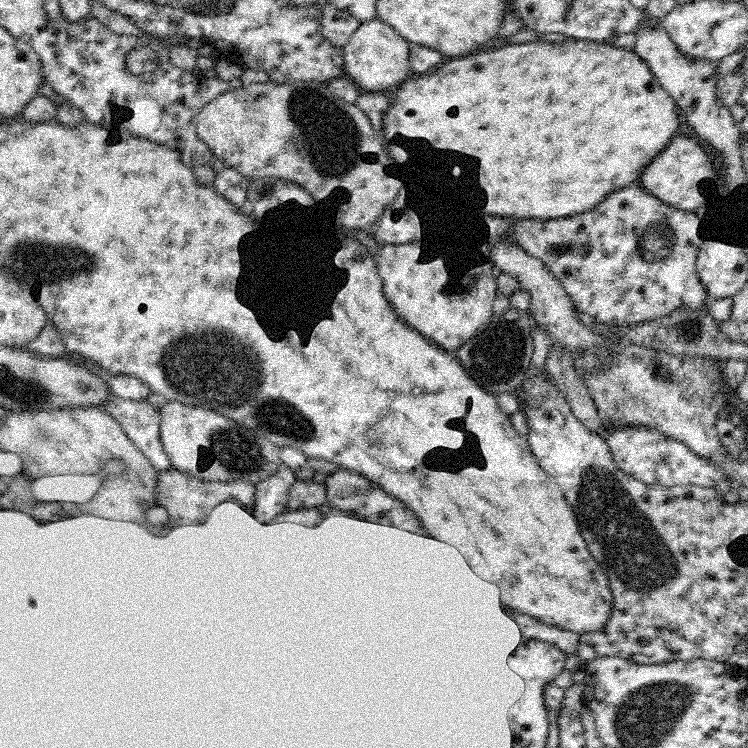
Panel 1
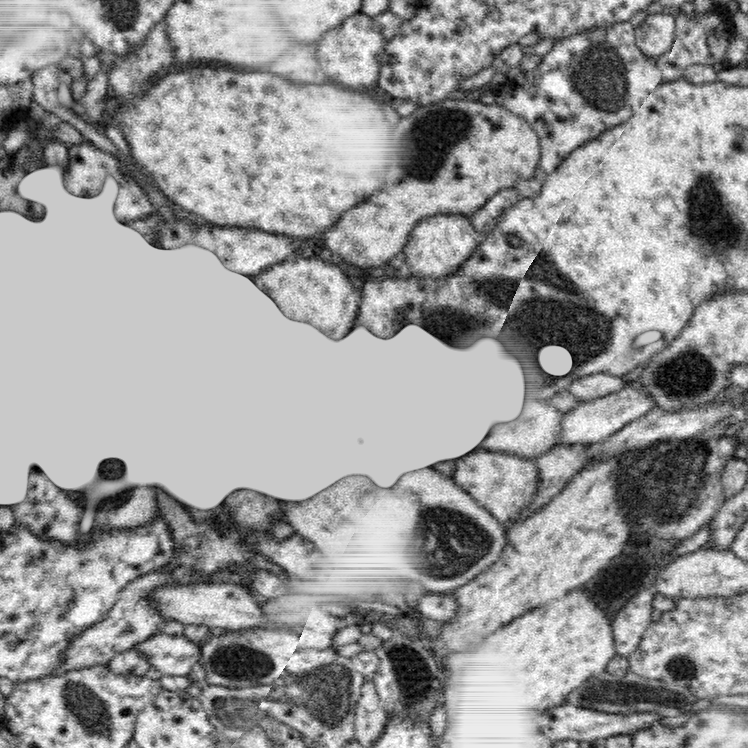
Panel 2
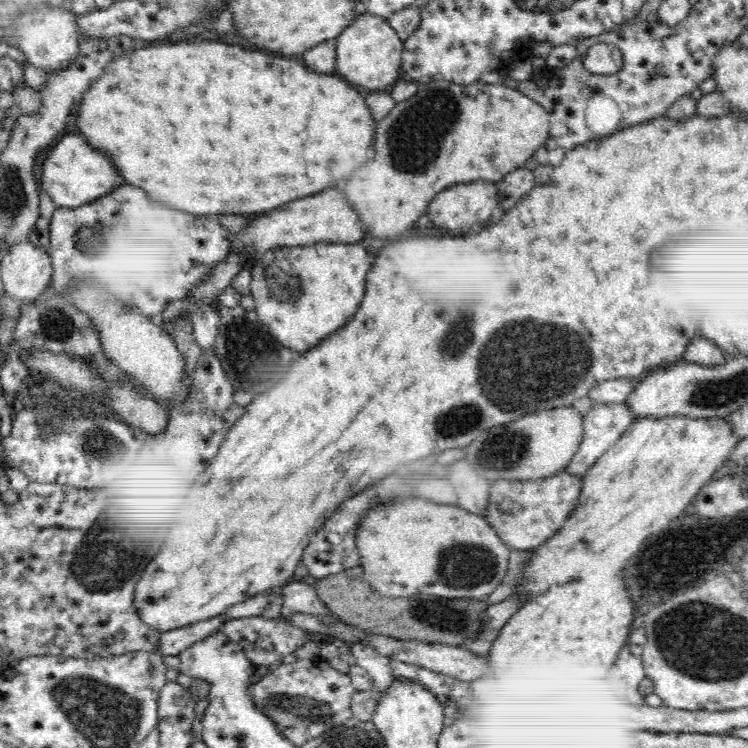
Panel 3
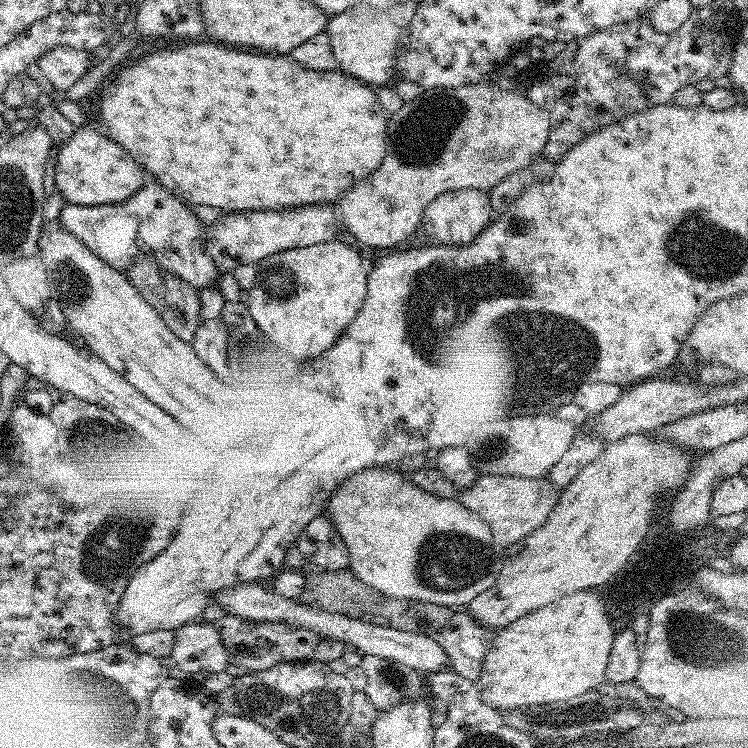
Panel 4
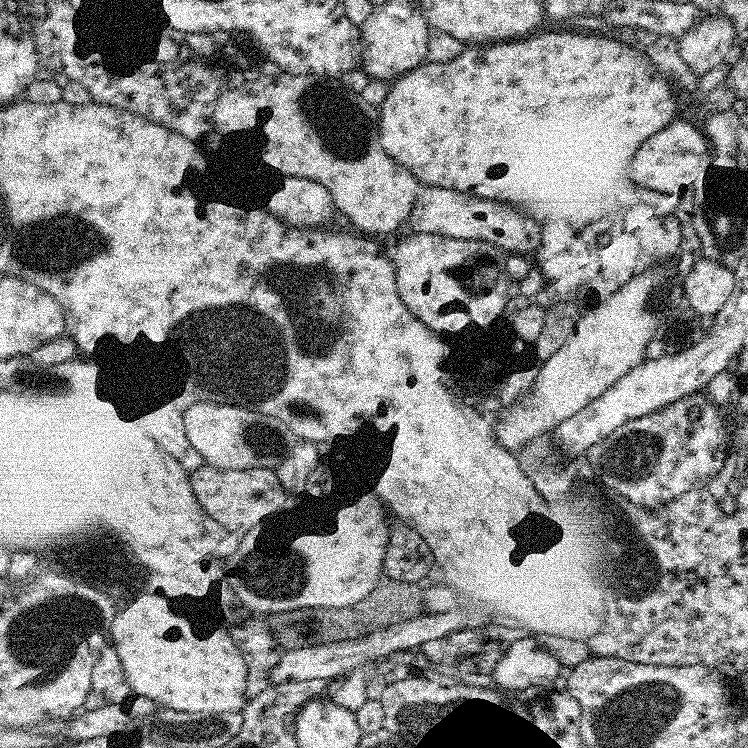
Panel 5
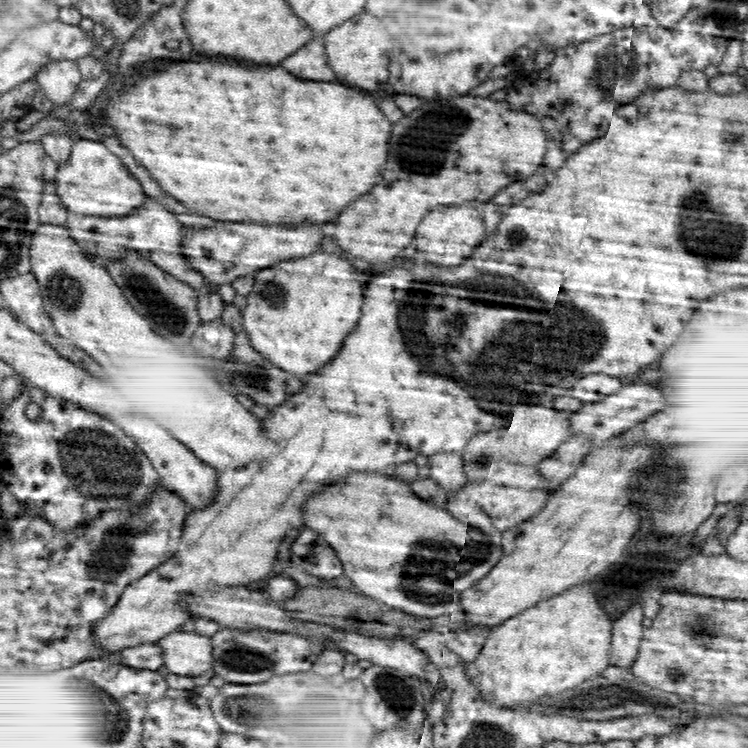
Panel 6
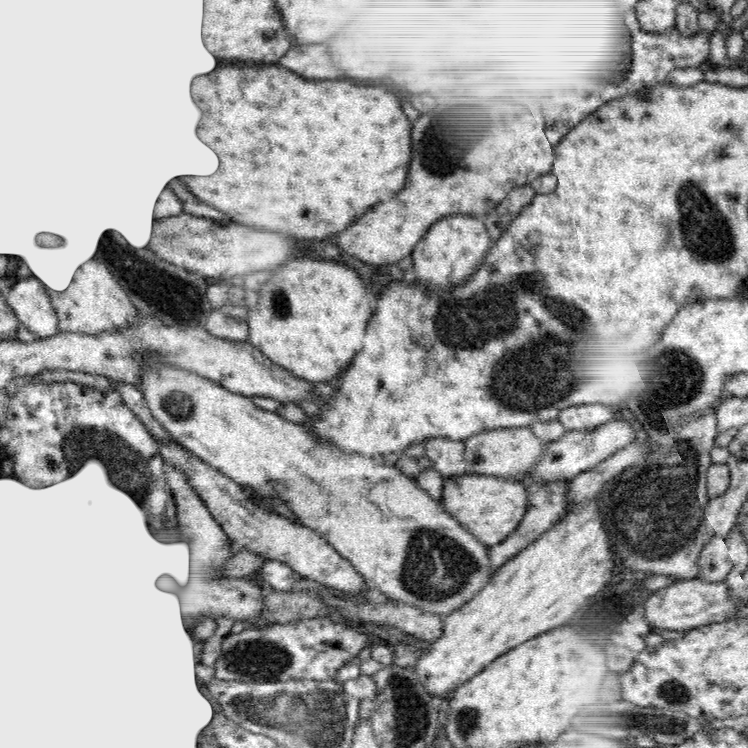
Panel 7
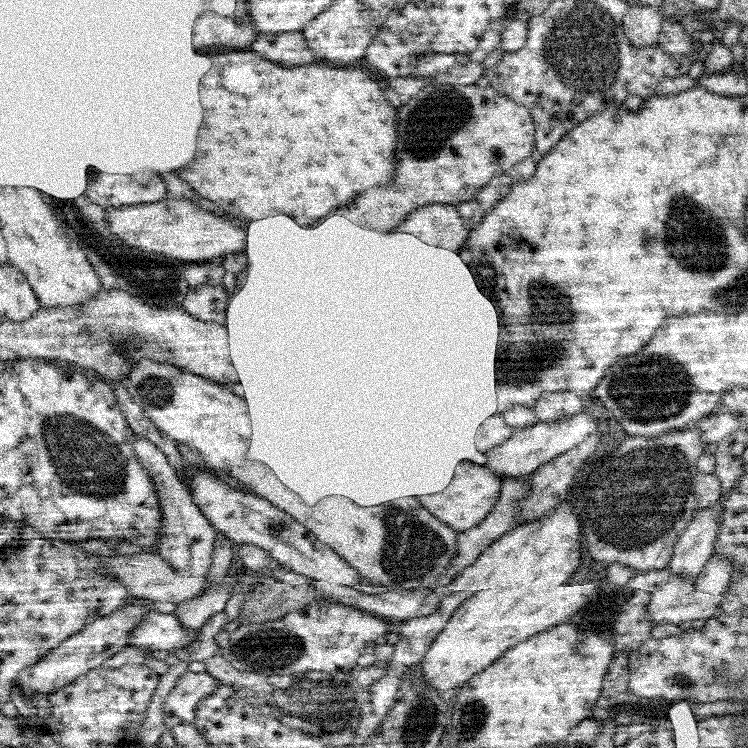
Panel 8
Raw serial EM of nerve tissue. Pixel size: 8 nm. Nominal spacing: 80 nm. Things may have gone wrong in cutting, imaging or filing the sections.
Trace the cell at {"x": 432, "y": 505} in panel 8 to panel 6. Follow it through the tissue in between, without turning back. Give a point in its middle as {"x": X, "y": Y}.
{"x": 511, "y": 493}

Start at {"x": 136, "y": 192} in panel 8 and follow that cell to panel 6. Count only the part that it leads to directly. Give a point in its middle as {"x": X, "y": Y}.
{"x": 93, "y": 182}

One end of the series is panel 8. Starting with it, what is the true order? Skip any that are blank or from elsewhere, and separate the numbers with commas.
8, 7, 2, 6, 4, 5, 3, 1

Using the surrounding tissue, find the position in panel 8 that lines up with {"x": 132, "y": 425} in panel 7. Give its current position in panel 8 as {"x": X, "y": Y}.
{"x": 110, "y": 411}

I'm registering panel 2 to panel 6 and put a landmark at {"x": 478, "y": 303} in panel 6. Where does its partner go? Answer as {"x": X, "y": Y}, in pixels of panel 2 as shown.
{"x": 471, "y": 306}

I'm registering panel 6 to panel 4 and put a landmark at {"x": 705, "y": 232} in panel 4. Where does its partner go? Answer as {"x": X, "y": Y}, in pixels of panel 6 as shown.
{"x": 708, "y": 220}

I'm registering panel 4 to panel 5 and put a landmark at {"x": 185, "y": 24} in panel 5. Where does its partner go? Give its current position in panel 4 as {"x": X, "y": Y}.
{"x": 575, "y": 33}

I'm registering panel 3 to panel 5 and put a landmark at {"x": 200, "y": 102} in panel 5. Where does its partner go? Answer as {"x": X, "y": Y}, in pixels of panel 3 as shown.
{"x": 560, "y": 111}

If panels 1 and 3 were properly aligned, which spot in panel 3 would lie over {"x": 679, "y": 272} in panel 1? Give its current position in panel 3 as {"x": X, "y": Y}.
{"x": 68, "y": 272}

